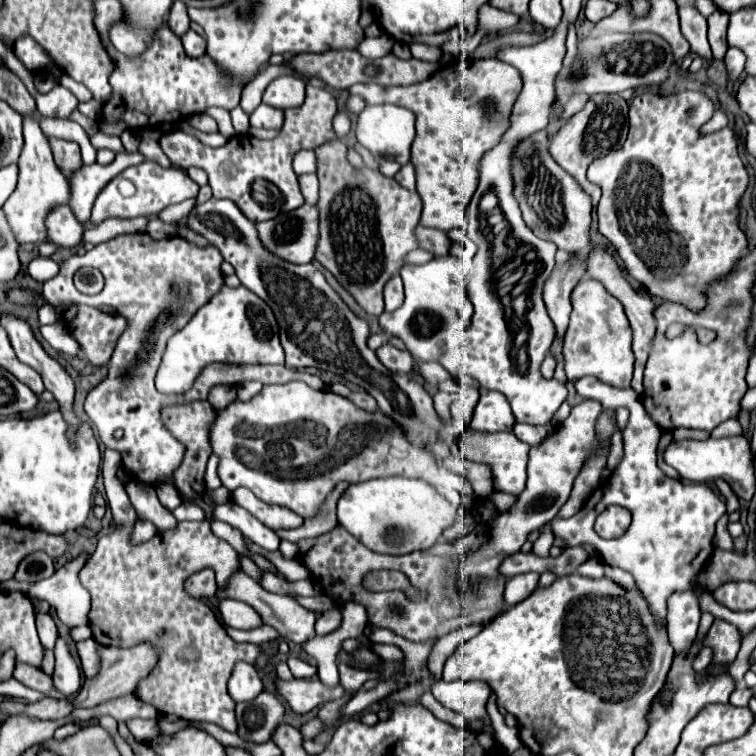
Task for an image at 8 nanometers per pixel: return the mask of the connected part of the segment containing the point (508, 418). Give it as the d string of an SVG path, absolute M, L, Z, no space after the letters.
M483 388L479 392L481 396L473 412L471 428L483 432L509 432L515 424L515 418L507 404L507 398L499 392L491 392Z

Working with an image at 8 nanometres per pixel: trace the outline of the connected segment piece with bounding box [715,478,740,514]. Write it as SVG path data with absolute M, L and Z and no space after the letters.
M719 478L715 481L715 485L726 499L726 512L730 514L736 510L740 510L739 500L731 490L729 484Z

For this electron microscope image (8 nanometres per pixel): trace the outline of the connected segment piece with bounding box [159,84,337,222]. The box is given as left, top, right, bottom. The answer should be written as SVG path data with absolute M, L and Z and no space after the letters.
M307 84L307 98L303 106L285 110L285 124L279 136L273 140L257 140L249 134L237 134L227 140L225 146L211 148L193 134L187 134L183 130L171 130L159 138L159 144L173 166L179 166L183 170L191 166L203 168L209 176L209 186L213 188L215 198L229 198L249 220L263 222L283 212L291 212L305 202L299 188L299 178L291 168L291 160L295 152L315 150L317 146L335 138L331 126L335 112L335 96L325 86Z

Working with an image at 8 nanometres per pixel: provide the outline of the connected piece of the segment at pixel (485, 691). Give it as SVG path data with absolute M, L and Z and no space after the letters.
M453 680L437 682L431 688L437 702L445 708L463 714L465 718L487 718L487 702L493 694L493 688L483 680Z

